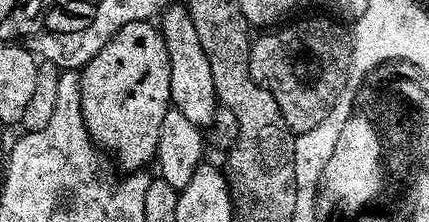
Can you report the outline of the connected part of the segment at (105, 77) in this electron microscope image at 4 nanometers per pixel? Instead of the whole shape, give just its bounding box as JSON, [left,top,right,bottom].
[79,21,171,172]

